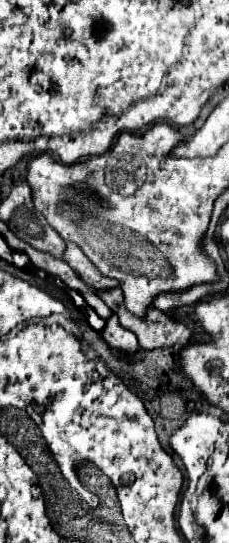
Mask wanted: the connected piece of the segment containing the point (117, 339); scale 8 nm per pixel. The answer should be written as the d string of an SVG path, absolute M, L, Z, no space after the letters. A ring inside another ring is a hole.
M115 313L107 319L103 331L101 331L101 337L109 343L109 347L113 349L121 349L125 353L135 353L139 349L139 343L137 343L137 337L129 331L129 329L123 329L115 317Z

